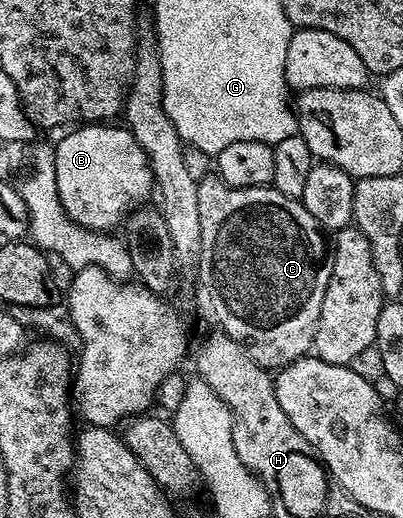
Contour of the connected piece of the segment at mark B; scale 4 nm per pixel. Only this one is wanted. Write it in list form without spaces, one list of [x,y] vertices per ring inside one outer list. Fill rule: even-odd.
[[[107,122],[75,126],[64,131],[59,144],[54,145],[59,201],[70,220],[82,228],[111,230],[153,192],[151,164],[145,150],[141,150],[130,128],[111,127],[115,126]]]

